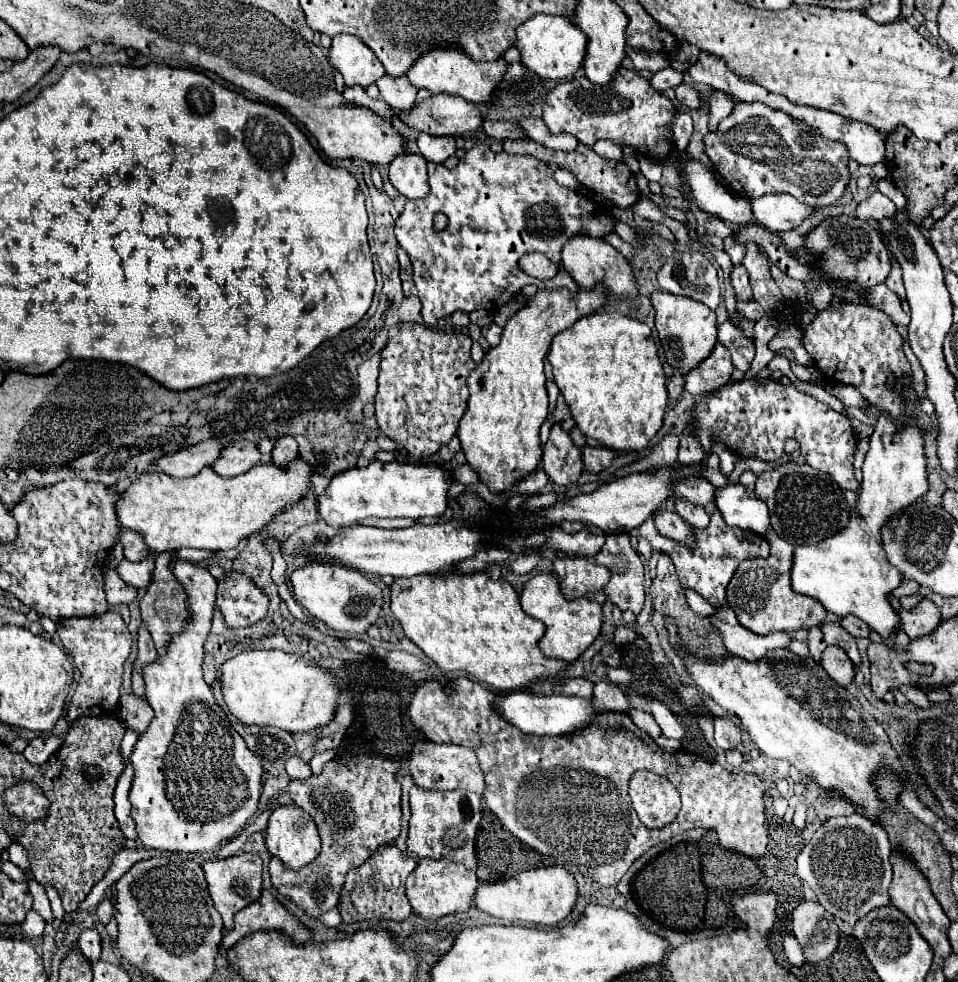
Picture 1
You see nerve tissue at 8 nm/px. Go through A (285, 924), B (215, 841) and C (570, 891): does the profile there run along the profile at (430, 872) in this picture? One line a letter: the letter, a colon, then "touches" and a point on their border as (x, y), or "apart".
A: apart
B: apart
C: touches (474, 894)

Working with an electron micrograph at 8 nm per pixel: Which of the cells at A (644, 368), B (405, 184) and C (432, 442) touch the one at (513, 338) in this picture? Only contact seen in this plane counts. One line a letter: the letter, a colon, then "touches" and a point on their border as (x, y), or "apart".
A: touches (569, 326)
B: apart
C: touches (467, 398)

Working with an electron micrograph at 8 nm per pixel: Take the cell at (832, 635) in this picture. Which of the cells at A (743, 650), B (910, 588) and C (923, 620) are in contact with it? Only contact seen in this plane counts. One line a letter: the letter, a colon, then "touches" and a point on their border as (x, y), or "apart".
A: apart
B: apart
C: apart

